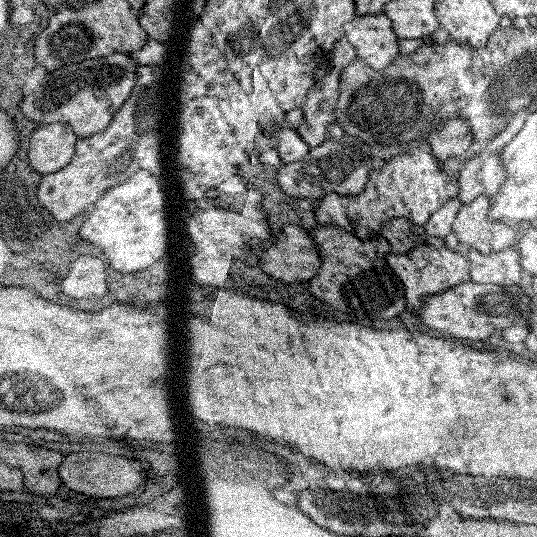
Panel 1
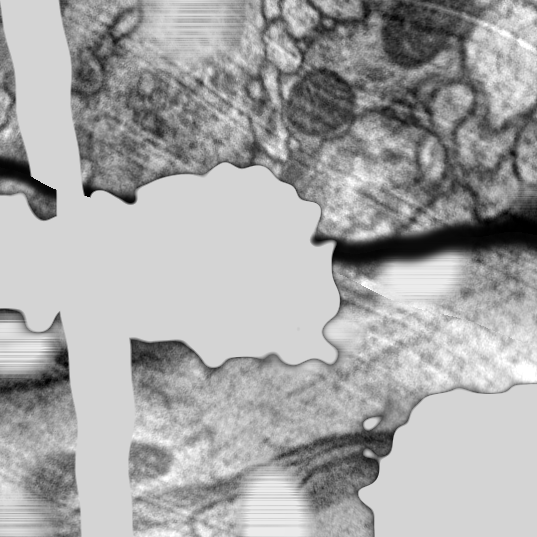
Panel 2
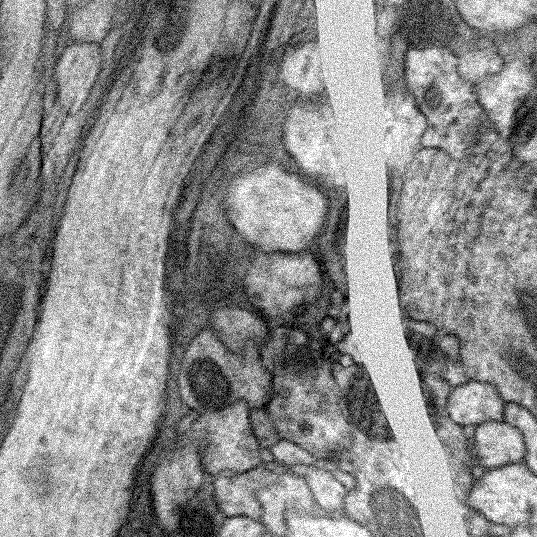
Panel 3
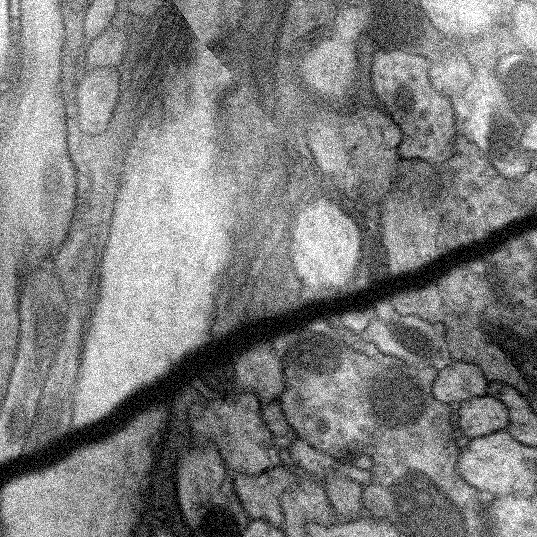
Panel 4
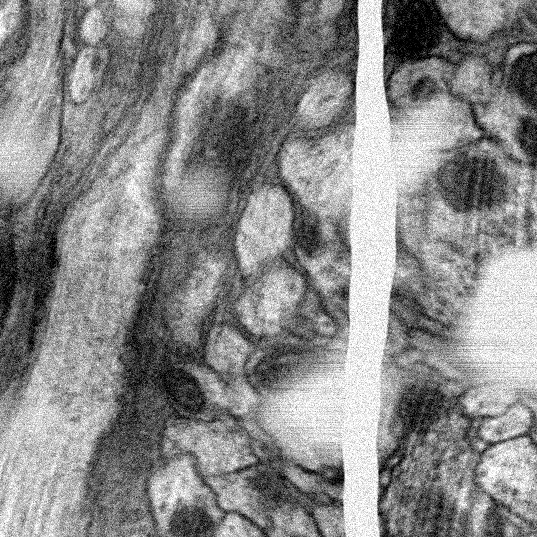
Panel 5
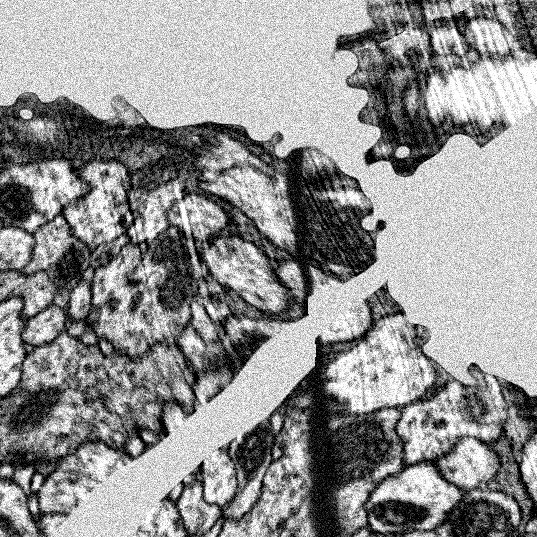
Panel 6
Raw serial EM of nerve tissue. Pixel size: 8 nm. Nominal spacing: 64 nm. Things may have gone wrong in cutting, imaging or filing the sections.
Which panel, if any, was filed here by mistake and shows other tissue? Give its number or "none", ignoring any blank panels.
none

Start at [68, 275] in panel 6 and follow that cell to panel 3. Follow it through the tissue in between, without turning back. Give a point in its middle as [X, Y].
[236, 493]

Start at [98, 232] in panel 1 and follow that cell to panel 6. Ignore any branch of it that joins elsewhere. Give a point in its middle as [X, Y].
[384, 368]

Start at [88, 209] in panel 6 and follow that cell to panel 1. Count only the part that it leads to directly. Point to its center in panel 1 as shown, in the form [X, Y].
[427, 269]

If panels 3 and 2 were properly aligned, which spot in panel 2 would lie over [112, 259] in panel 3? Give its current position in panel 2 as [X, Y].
[366, 367]

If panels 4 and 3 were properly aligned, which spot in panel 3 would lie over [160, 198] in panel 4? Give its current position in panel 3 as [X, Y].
[106, 184]

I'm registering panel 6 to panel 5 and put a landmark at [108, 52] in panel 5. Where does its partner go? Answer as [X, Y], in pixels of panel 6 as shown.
[429, 67]

